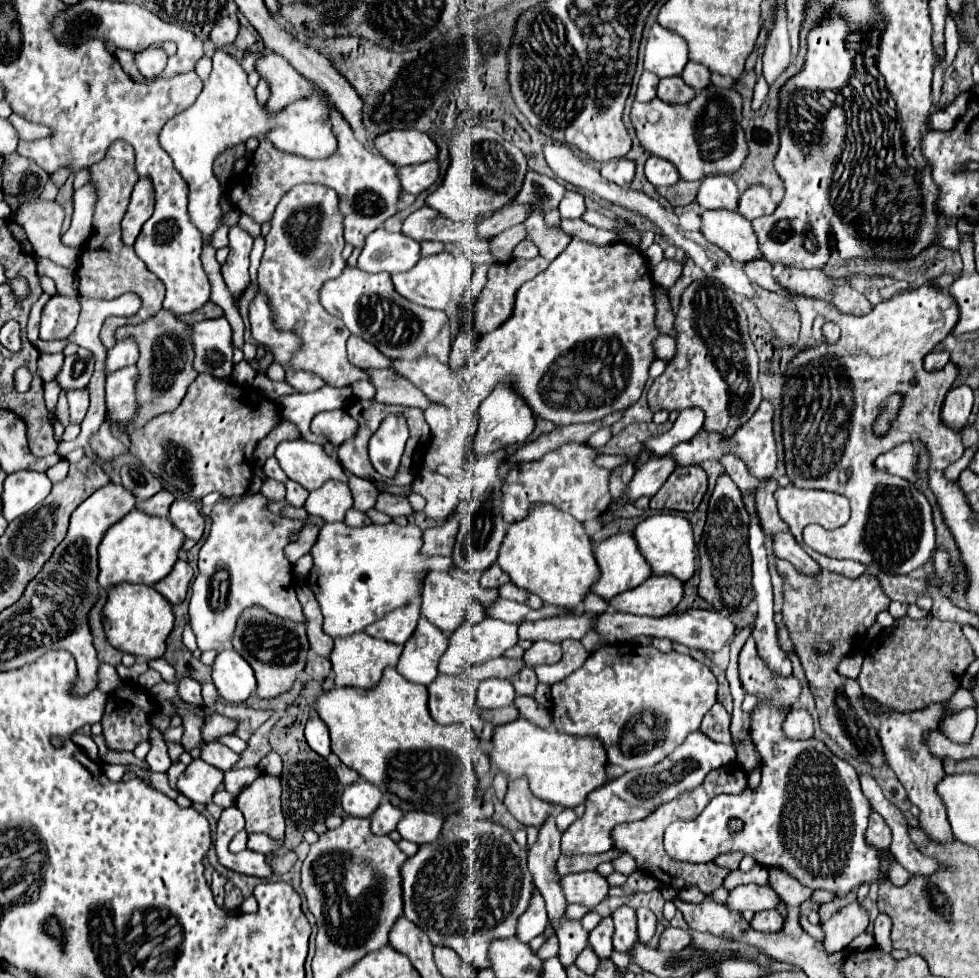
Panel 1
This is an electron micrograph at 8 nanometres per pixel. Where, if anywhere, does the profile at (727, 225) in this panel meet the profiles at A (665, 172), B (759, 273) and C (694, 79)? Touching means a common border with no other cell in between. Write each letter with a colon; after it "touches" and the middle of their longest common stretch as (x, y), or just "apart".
A: apart
B: touches (752, 259)
C: apart

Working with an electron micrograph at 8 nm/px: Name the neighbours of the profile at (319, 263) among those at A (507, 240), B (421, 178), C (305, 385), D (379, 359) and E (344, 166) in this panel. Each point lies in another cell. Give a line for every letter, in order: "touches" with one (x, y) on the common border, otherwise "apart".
A: apart
B: apart
C: touches (307, 371)
D: touches (346, 353)
E: touches (323, 185)

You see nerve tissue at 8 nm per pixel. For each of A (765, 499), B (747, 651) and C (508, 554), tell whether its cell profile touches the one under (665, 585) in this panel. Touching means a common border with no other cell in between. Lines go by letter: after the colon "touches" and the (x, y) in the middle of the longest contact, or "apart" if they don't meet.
A: apart
B: apart
C: apart

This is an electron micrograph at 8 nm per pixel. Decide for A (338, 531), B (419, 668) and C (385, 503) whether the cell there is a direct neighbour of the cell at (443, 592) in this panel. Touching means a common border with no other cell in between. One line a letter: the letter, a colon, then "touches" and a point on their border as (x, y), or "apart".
A: touches (422, 591)
B: touches (431, 622)
C: apart

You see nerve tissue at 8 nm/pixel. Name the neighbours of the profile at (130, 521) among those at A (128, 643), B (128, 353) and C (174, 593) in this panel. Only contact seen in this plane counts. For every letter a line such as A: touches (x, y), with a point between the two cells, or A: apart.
A: touches (129, 583)
B: apart
C: touches (167, 574)

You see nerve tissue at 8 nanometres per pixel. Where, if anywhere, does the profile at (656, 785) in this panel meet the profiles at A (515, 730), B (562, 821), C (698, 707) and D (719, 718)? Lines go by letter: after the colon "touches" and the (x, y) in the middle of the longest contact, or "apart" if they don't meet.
A: touches (593, 790)
B: touches (569, 825)
C: touches (666, 755)
D: touches (712, 739)

